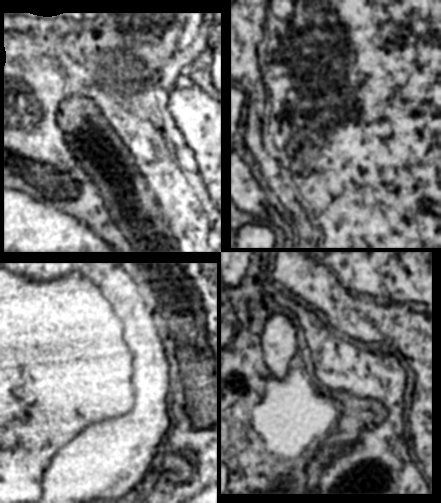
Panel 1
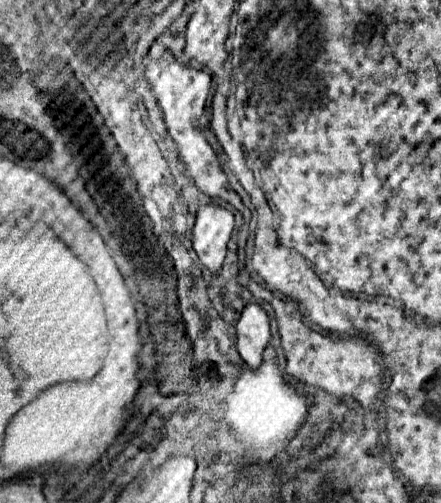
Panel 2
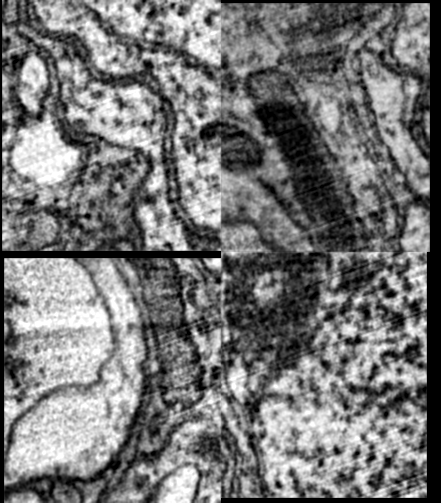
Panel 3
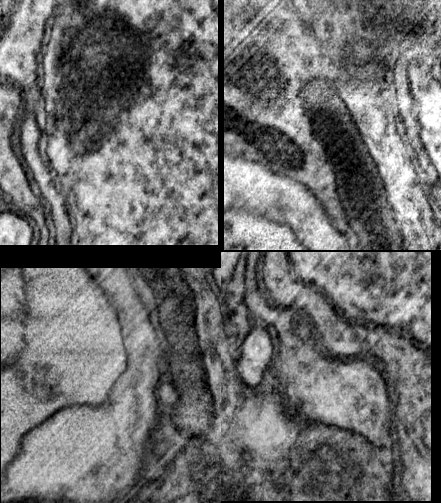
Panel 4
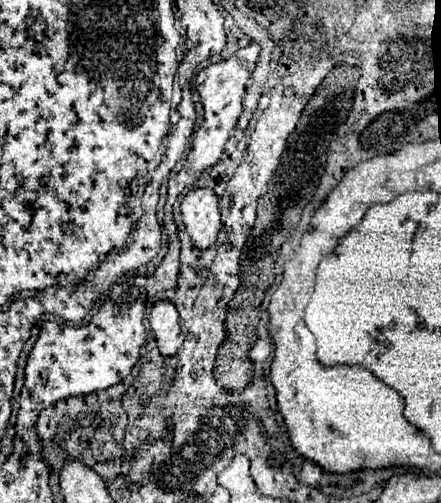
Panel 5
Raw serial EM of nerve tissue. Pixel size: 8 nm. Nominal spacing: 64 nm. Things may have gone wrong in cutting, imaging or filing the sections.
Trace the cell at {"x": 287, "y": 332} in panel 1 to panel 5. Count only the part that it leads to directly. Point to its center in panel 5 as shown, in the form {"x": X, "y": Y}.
{"x": 163, "y": 322}

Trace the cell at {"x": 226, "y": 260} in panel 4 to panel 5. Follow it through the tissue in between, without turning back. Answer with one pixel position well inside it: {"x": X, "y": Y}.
{"x": 200, "y": 210}

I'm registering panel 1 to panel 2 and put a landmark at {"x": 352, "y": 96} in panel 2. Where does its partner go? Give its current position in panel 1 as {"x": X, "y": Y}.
{"x": 386, "y": 107}

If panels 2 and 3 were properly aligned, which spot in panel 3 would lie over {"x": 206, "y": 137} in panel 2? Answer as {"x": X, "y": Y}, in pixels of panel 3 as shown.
{"x": 415, "y": 140}

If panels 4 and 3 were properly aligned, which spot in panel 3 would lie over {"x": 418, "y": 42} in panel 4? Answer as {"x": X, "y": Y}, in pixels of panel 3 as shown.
{"x": 366, "y": 31}

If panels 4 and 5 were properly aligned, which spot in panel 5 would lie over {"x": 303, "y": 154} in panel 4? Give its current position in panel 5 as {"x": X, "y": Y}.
{"x": 360, "y": 132}

